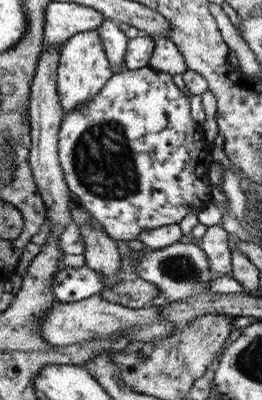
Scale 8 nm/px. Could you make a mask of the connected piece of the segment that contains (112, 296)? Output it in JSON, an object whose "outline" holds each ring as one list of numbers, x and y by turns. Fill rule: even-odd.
{"outline":[[139,277,127,281,121,280,117,284,102,290,100,295,105,301,117,303,128,308,145,308,151,305,151,300,159,294,157,286]]}

